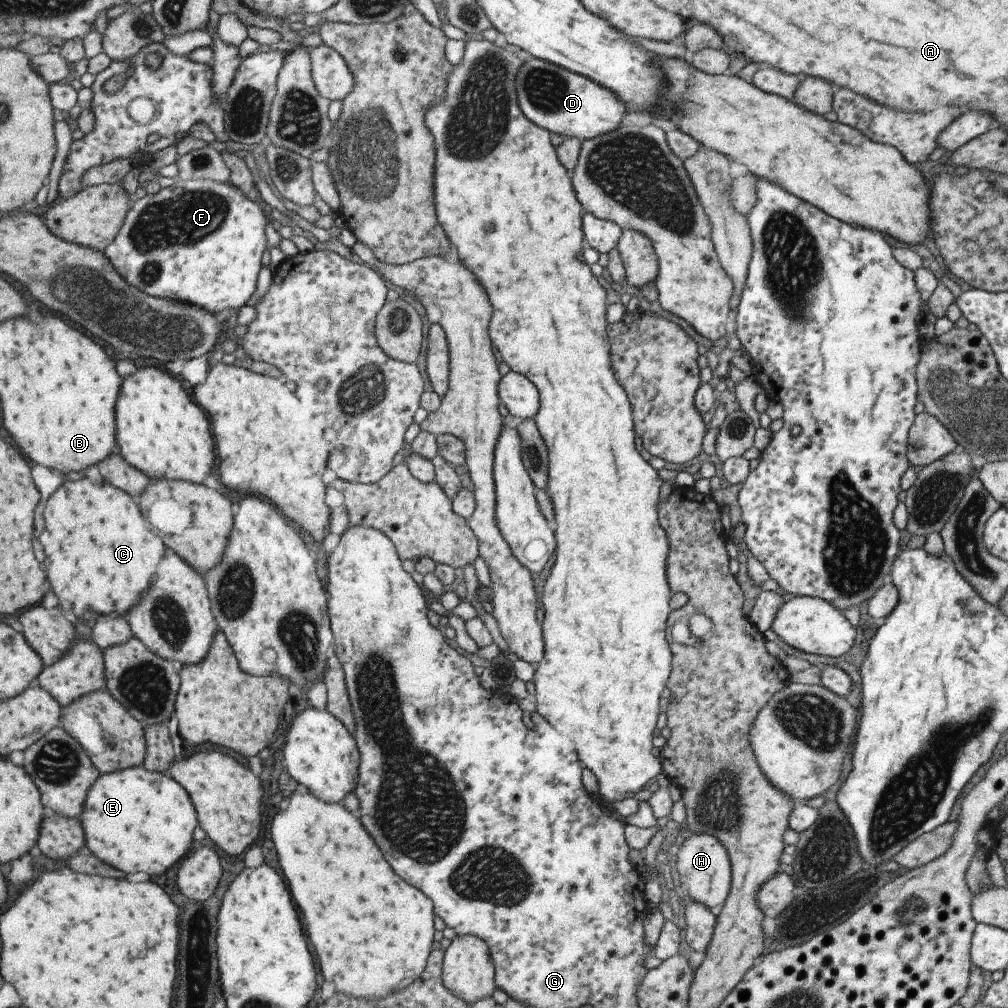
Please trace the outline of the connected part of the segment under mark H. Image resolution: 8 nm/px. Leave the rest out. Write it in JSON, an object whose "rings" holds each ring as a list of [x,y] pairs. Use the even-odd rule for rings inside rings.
{"rings":[[[691,833],[676,854],[676,870],[681,888],[679,893],[708,909],[723,904],[730,887],[730,860],[720,840],[707,833]]]}

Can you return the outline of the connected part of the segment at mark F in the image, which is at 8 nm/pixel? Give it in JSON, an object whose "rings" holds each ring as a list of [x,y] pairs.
{"rings":[[[211,179],[176,180],[172,186],[161,189],[154,195],[144,195],[142,199],[136,201],[127,213],[126,222],[123,223],[118,238],[104,252],[118,270],[118,273],[130,285],[139,288],[141,292],[147,292],[147,294],[151,294],[151,296],[158,299],[169,299],[187,305],[195,305],[216,315],[217,312],[223,312],[227,308],[240,309],[255,294],[257,282],[259,282],[259,272],[261,272],[261,260],[263,260],[265,250],[269,249],[267,246],[267,234],[265,234],[265,228],[267,228],[267,222],[269,222],[267,216],[268,214],[263,211],[259,204],[249,200],[239,188],[235,188],[231,184],[218,183]]]}

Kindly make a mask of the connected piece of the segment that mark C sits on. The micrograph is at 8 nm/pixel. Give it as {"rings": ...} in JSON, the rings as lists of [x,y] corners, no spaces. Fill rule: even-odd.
{"rings":[[[69,480],[51,496],[47,508],[47,530],[41,536],[45,546],[47,574],[53,584],[53,592],[61,600],[61,606],[72,618],[83,621],[96,620],[111,616],[125,616],[141,596],[151,588],[161,560],[167,556],[165,544],[149,530],[149,522],[142,511],[139,501],[127,492],[110,485],[95,486],[91,480]]]}

